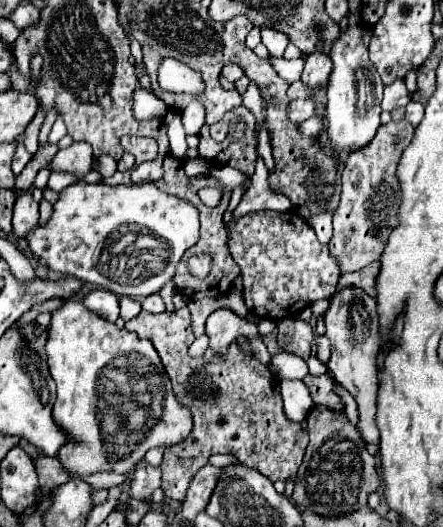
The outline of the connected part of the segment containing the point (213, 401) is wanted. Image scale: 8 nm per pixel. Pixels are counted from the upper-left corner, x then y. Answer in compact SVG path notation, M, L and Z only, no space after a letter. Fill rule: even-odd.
M187 306L177 309L175 313L165 311L159 315L141 311L137 317L125 321L125 329L153 341L165 371L173 381L177 401L193 415L193 431L189 437L165 449L161 463L161 489L165 497L181 501L187 493L191 477L213 453L233 453L241 459L241 463L261 471L271 481L295 479L309 435L303 423L293 423L285 417L279 381L271 375L267 365L259 363L255 357L243 355L235 343L231 343L225 357L213 357L209 363L203 359L191 359L187 349L195 337Z

